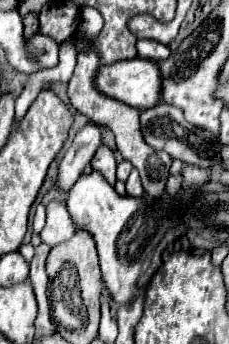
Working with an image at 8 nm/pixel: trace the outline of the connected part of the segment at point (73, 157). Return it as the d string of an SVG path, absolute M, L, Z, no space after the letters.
M94 124L84 126L76 134L72 146L68 148L66 156L62 158L62 162L58 166L56 188L60 192L68 192L72 188L72 184L80 178L84 166L92 160L98 146L100 146L100 130Z

